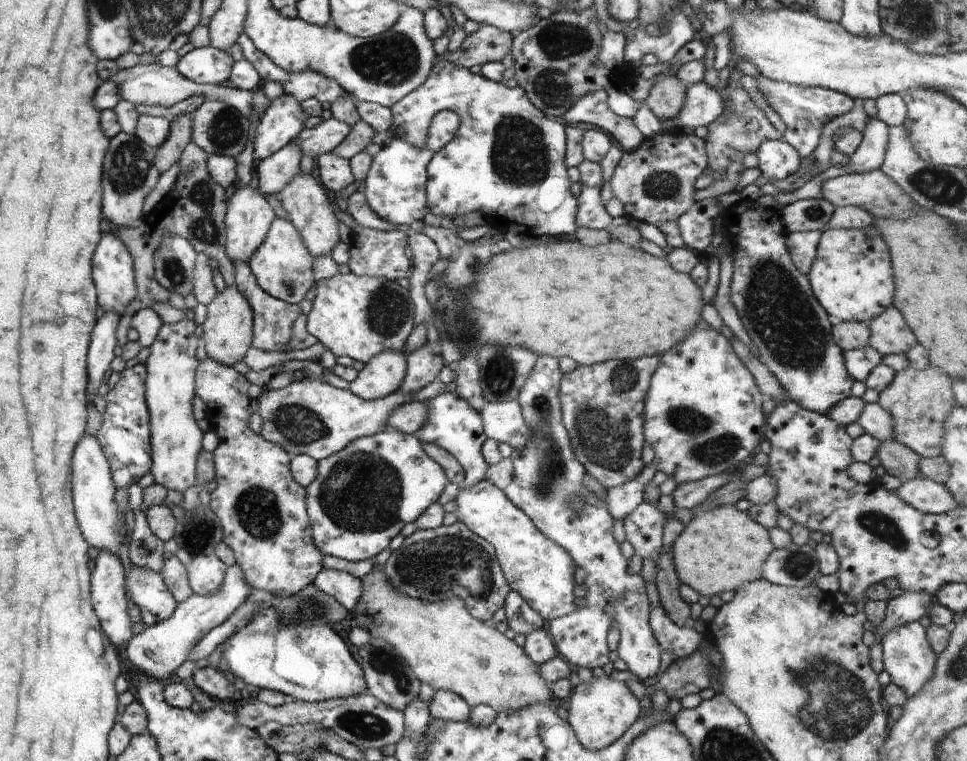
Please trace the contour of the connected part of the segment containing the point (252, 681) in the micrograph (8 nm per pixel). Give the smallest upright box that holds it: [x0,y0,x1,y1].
[222,604,369,702]

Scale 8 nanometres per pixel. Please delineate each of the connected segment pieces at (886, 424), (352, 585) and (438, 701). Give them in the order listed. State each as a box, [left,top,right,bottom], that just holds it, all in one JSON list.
[[857,402,895,443],[313,568,362,613],[428,689,471,722]]

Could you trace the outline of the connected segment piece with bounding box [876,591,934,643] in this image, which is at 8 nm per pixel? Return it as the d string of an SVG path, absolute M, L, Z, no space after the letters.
M906 591L900 596L890 598L887 602L887 609L882 622L877 626L876 643L891 630L918 621L926 614L934 602L934 597L928 593Z

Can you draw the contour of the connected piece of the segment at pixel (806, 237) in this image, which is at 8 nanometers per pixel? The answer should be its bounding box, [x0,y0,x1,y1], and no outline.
[786,231,821,277]

